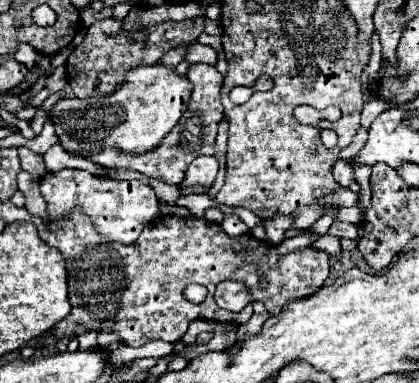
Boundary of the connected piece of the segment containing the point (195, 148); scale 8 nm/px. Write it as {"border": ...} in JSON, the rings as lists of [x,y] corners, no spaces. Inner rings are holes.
{"border":[[[193,63],[185,75],[191,83],[193,83],[193,93],[189,99],[189,105],[183,113],[183,117],[179,119],[179,123],[171,129],[171,133],[161,141],[159,147],[155,147],[153,151],[141,153],[141,155],[125,155],[123,151],[113,151],[113,149],[105,149],[93,157],[89,157],[91,161],[103,165],[103,167],[115,167],[115,169],[135,169],[147,177],[155,177],[159,181],[165,181],[169,185],[179,185],[183,175],[185,175],[185,167],[199,155],[213,155],[213,147],[215,147],[215,135],[219,129],[219,121],[223,117],[223,105],[221,105],[221,83],[223,83],[223,75],[217,71],[215,65],[205,65],[205,63]]]}

